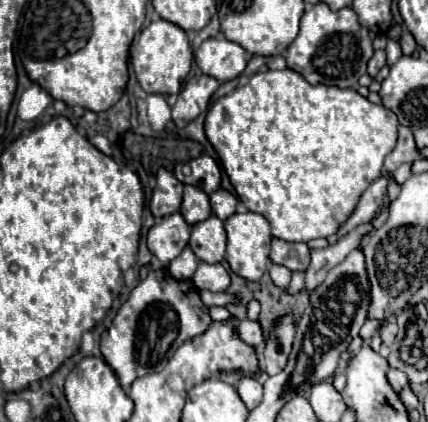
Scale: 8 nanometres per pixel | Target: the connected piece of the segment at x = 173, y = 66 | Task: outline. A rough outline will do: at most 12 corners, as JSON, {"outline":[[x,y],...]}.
{"outline":[[143,28],[131,64],[147,94],[179,94],[193,62],[187,32]]}

